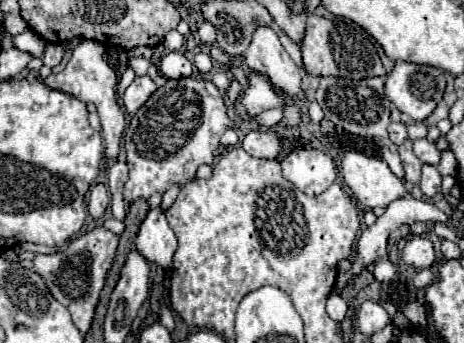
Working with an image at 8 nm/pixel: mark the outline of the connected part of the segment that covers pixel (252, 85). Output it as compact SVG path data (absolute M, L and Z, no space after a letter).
M251 71L247 75L247 87L241 93L241 103L245 105L247 113L255 117L267 109L277 109L277 107L283 109L285 97L279 89L275 89L275 85L269 81L267 75L259 71Z

